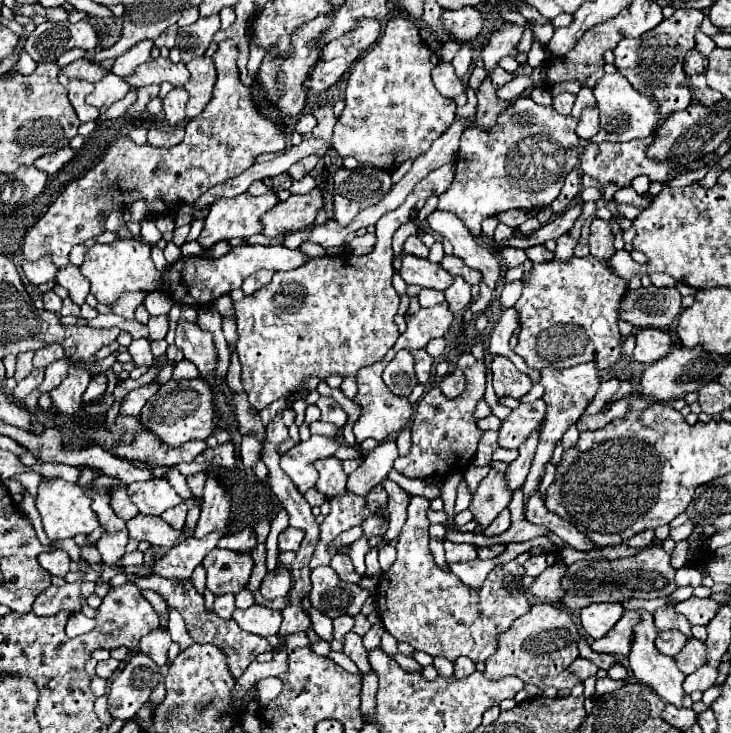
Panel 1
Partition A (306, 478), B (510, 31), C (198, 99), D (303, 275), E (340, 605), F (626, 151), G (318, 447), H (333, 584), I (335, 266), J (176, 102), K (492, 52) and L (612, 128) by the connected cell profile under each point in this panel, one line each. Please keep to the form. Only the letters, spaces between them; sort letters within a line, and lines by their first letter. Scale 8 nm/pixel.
A G
B K
C
D I
E H
F
J
L

